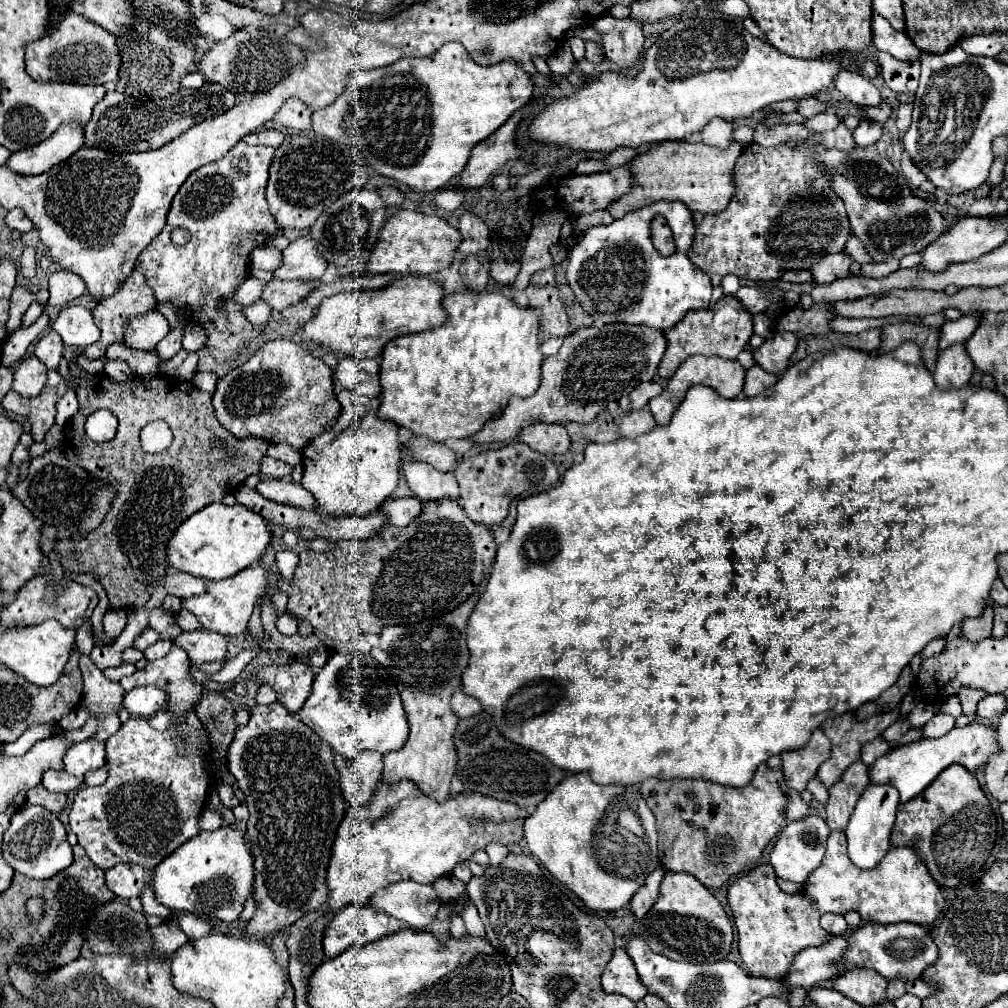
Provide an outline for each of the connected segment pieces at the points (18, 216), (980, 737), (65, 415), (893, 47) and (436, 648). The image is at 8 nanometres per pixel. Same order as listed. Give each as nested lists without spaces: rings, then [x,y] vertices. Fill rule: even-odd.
[[[14,208],[6,214],[6,224],[10,230],[18,230],[18,232],[30,232],[32,230],[32,222],[26,218],[26,214],[20,208]]]
[[[972,722],[964,728],[952,728],[946,736],[942,738],[922,738],[918,742],[910,742],[904,746],[898,746],[878,758],[872,768],[868,770],[870,782],[872,784],[892,784],[900,792],[900,802],[908,802],[914,796],[918,796],[922,790],[926,790],[936,776],[946,770],[952,764],[960,764],[970,772],[976,772],[984,766],[986,758],[996,754],[996,732],[992,726],[982,726],[978,722]]]
[[[66,378],[66,394],[62,396],[62,400],[58,402],[58,416],[56,416],[56,424],[64,426],[74,414],[78,412],[78,400],[76,400],[76,392],[70,384],[70,378]]]
[[[874,12],[872,16],[872,34],[874,46],[878,50],[890,52],[898,60],[914,60],[920,54],[920,50],[912,44],[906,32],[896,32],[878,12]]]
[[[476,596],[440,618],[422,620],[412,626],[388,626],[380,634],[380,646],[372,648],[372,656],[396,682],[410,726],[408,742],[400,750],[384,756],[382,780],[388,784],[400,782],[402,778],[412,780],[436,802],[444,802],[450,796],[450,780],[456,770],[452,736],[460,718],[450,710],[450,696],[460,686],[460,676],[468,664],[466,624],[474,604]]]

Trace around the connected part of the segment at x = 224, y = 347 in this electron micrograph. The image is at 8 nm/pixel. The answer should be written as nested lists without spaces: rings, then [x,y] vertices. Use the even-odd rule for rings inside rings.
[[[238,142],[224,158],[218,162],[210,162],[198,170],[194,170],[188,180],[180,186],[178,194],[172,200],[166,226],[162,232],[144,248],[144,252],[136,260],[136,268],[142,270],[148,286],[154,290],[154,298],[158,302],[172,302],[186,310],[188,318],[206,330],[206,346],[212,352],[216,362],[232,362],[240,356],[240,352],[254,340],[264,334],[266,324],[254,326],[244,316],[244,306],[234,300],[240,284],[250,278],[248,256],[252,248],[266,244],[268,238],[276,238],[284,234],[268,212],[268,204],[264,198],[268,168],[274,156],[274,148],[270,146],[248,146],[246,142]],[[174,228],[186,228],[190,232],[190,240],[182,246],[174,246],[170,240],[170,232]]]

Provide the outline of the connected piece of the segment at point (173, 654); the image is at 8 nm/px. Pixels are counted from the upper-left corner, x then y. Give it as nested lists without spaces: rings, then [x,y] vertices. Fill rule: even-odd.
[[[172,644],[170,652],[168,652],[164,658],[154,660],[154,662],[148,662],[146,668],[136,670],[132,676],[122,678],[120,684],[122,684],[122,688],[124,688],[126,692],[132,690],[132,688],[138,688],[138,686],[146,686],[146,684],[152,684],[152,686],[164,690],[164,692],[168,694],[168,712],[172,712],[170,728],[176,728],[176,726],[184,724],[186,714],[192,712],[192,710],[198,706],[198,702],[200,702],[200,698],[202,698],[202,694],[204,694],[204,692],[202,692],[202,686],[198,686],[198,684],[192,680],[190,666],[192,666],[192,662],[190,662],[186,650],[180,648],[180,646],[176,646],[176,644]]]

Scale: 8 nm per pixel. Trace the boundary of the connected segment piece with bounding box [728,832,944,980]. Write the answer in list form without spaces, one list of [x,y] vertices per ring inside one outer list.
[[[844,832],[830,834],[822,866],[810,874],[798,894],[782,892],[772,866],[760,864],[730,886],[728,902],[738,928],[738,950],[748,972],[756,978],[774,980],[780,980],[788,972],[800,950],[820,946],[832,937],[820,929],[820,916],[826,912],[846,914],[848,910],[856,910],[864,922],[912,922],[930,926],[944,910],[940,886],[912,848],[892,848],[878,868],[858,870],[846,854]]]

